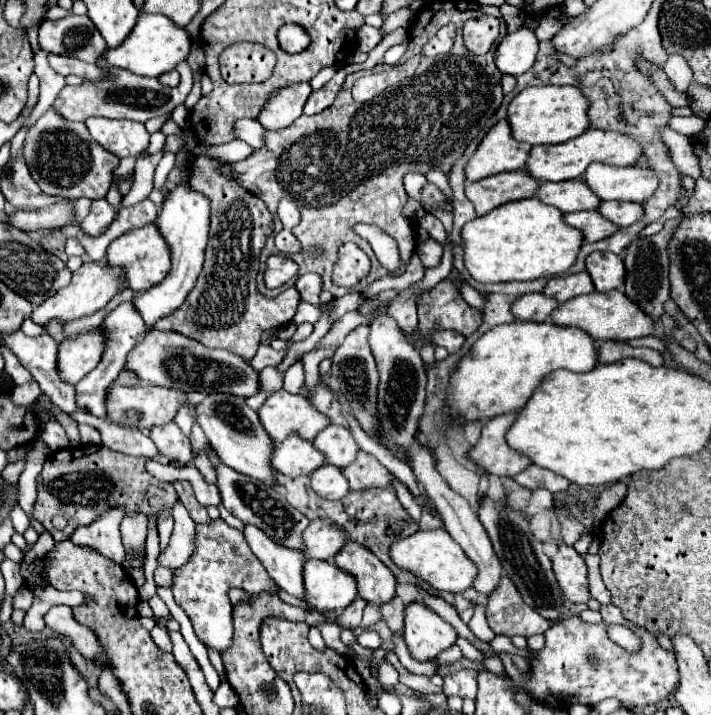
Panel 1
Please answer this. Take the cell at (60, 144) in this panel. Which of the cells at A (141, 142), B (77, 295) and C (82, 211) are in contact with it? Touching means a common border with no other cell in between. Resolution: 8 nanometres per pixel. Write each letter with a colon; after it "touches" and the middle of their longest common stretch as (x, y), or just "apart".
A: touches (100, 144)
B: apart
C: touches (81, 197)

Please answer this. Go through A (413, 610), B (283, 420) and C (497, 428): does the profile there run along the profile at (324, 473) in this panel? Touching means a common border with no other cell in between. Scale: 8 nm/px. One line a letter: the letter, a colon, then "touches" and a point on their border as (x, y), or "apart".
A: apart
B: apart
C: apart

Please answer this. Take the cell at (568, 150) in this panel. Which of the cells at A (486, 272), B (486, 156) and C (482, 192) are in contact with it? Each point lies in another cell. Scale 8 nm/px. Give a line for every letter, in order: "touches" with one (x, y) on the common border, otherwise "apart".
A: apart
B: touches (528, 157)
C: touches (532, 175)

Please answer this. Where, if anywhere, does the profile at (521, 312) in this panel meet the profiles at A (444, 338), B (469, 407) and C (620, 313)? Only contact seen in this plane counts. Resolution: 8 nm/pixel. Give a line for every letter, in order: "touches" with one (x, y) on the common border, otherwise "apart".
A: apart
B: touches (533, 321)
C: touches (553, 310)

